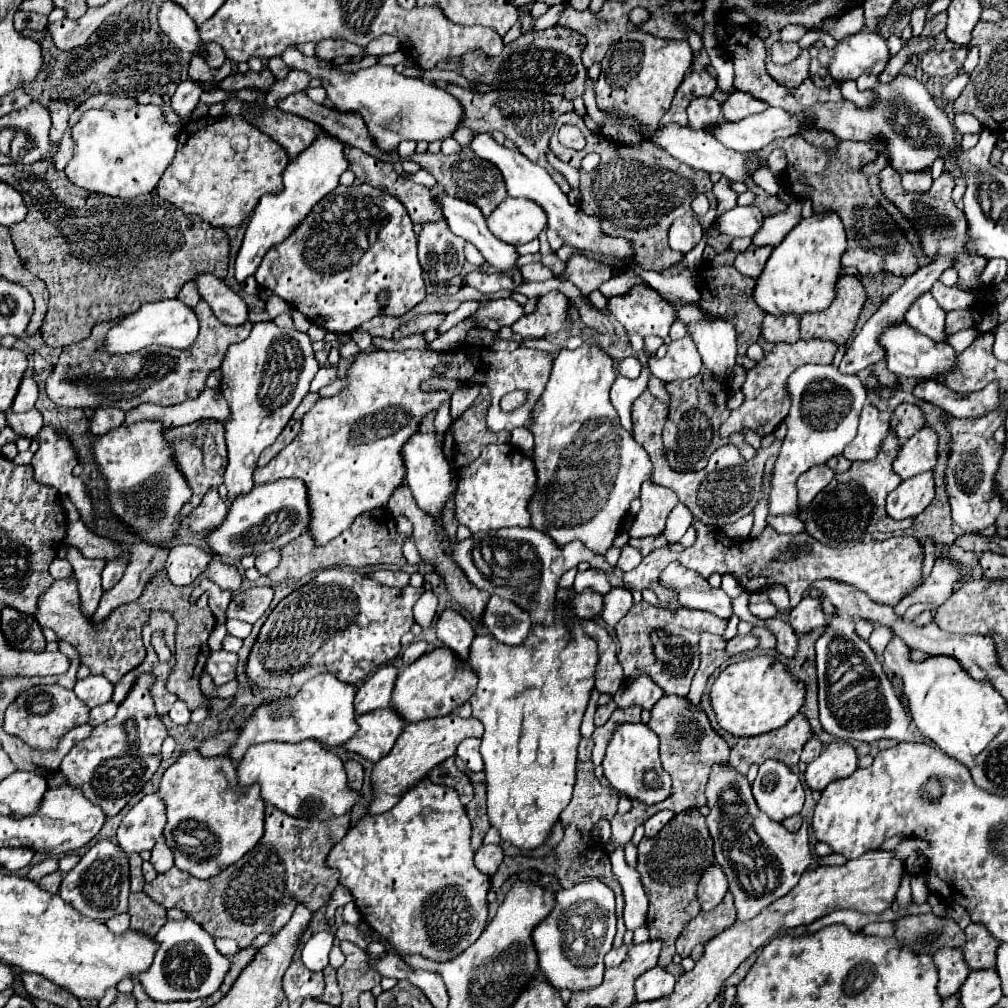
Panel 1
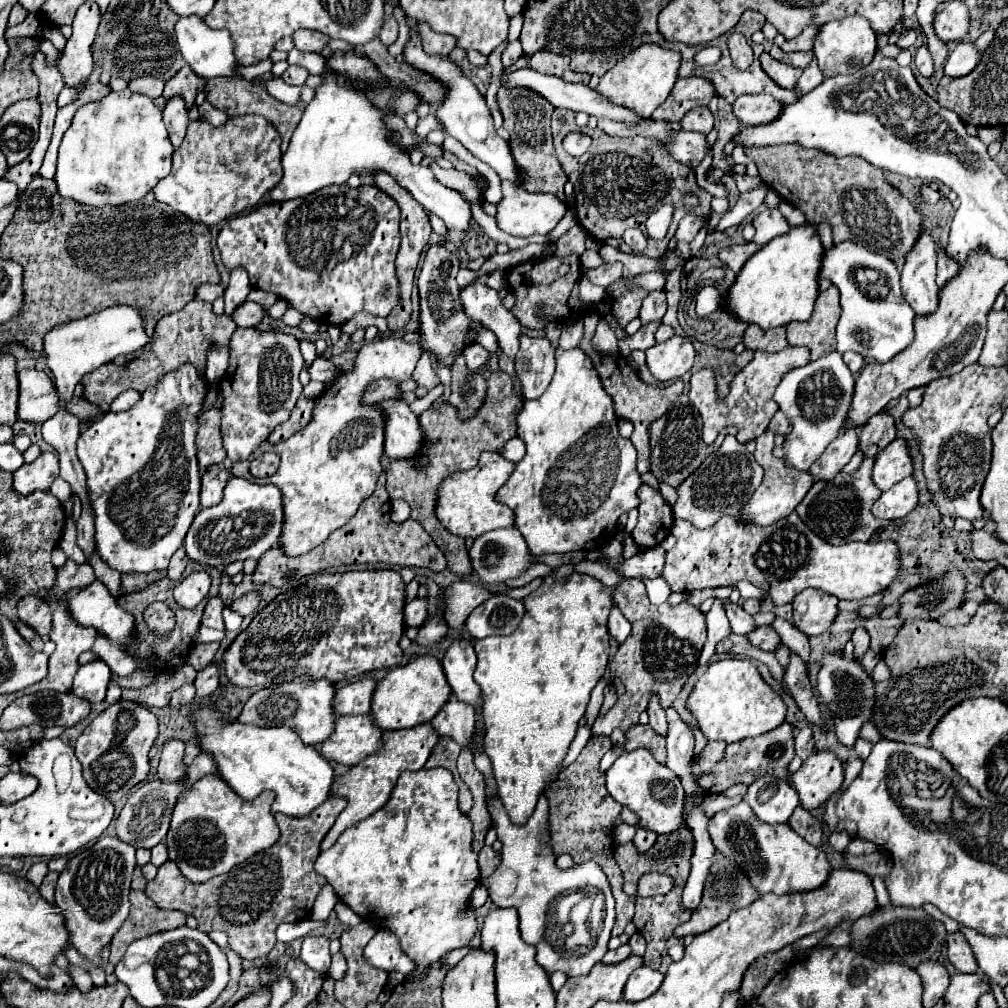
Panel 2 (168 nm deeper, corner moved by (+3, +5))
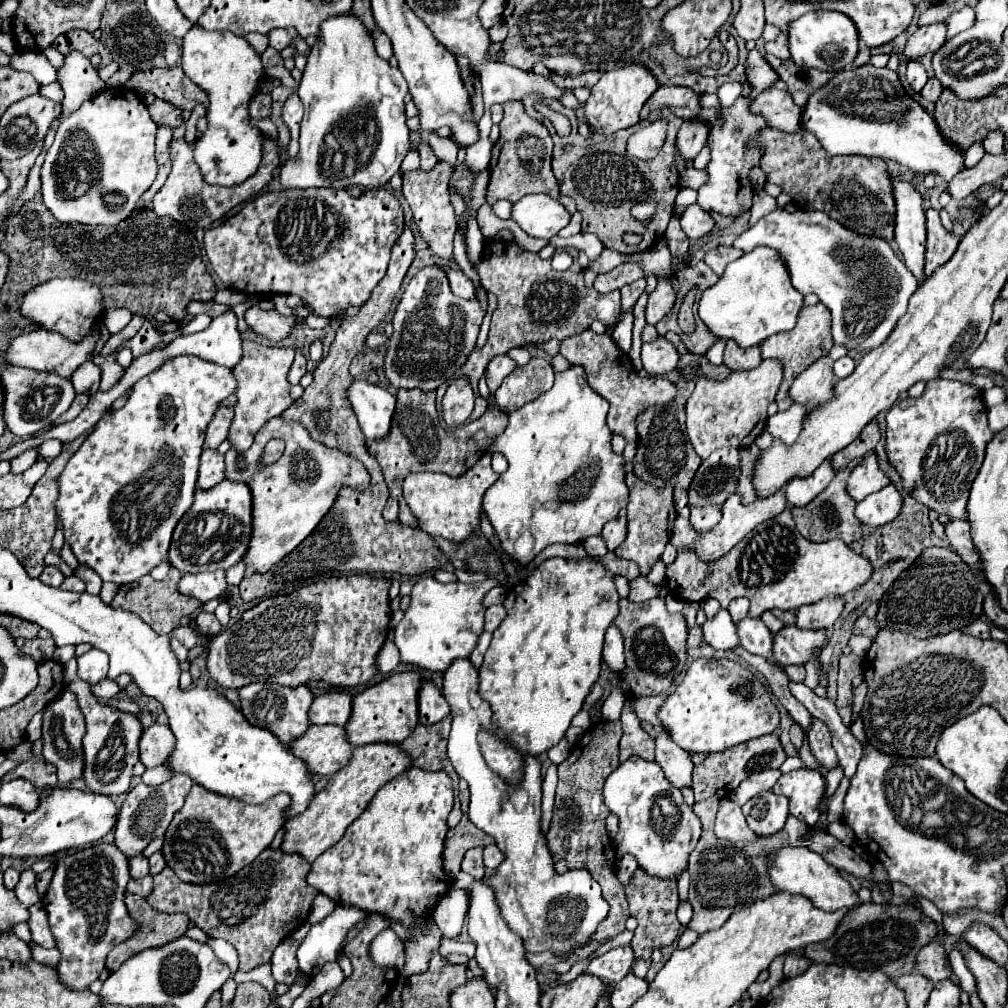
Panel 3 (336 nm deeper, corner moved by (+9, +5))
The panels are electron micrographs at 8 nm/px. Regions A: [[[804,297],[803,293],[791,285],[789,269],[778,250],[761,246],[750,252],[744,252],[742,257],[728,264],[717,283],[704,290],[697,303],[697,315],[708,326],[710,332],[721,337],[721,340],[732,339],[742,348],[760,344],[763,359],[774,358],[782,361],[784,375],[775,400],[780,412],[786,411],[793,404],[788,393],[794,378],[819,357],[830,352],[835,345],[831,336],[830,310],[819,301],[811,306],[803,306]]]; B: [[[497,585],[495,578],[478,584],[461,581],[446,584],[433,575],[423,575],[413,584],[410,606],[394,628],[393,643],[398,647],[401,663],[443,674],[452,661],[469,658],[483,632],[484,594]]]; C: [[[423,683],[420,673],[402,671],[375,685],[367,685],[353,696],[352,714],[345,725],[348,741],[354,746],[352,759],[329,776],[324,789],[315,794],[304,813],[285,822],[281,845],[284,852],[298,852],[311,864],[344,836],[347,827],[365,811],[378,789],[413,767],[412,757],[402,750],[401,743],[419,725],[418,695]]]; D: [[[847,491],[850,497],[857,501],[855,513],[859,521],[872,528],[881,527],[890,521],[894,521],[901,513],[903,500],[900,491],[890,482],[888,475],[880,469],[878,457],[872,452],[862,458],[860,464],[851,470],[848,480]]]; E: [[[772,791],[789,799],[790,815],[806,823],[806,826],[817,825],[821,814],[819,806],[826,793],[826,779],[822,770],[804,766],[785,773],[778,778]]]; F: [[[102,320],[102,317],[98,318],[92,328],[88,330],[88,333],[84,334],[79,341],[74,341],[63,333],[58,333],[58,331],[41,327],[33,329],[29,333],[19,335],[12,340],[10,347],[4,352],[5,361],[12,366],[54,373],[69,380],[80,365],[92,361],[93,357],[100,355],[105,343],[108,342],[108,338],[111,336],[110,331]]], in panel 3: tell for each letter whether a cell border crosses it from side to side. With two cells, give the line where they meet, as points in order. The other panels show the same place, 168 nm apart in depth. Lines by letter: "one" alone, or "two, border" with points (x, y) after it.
A: two, border (803, 306), (797, 314), (792, 328), (776, 332), (768, 336), (760, 344)
B: one
C: two, border (400, 743), (376, 741), (374, 743), (359, 744), (354, 747)
D: two, border (890, 483), (873, 492), (857, 502)
E: one
F: one

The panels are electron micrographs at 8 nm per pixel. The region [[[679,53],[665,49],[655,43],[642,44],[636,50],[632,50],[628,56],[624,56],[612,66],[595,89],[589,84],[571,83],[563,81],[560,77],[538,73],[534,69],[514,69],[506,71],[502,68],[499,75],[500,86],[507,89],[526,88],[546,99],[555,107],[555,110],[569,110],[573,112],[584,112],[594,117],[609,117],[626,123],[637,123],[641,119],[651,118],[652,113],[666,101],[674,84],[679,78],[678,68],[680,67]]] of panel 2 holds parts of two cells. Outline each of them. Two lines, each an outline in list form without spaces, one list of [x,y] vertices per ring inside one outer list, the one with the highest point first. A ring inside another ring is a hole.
[[[655,43],[642,44],[599,78],[595,91],[598,91],[601,97],[608,98],[612,104],[625,106],[642,119],[651,118],[652,113],[666,101],[679,78],[680,58],[679,53]]]
[[[503,67],[501,75],[499,75],[500,86],[507,89],[531,89],[535,93],[539,93],[548,103],[552,104],[555,110],[569,110],[575,113],[582,111],[589,116],[609,117],[609,119],[616,119],[617,121],[624,121],[626,123],[637,123],[642,119],[630,109],[625,108],[625,106],[612,104],[608,98],[601,97],[600,93],[592,89],[589,84],[563,81],[560,77],[538,73],[538,71],[534,71],[534,69],[530,69],[529,67],[514,69],[514,71],[510,71],[510,73],[506,71],[506,68],[507,67]]]

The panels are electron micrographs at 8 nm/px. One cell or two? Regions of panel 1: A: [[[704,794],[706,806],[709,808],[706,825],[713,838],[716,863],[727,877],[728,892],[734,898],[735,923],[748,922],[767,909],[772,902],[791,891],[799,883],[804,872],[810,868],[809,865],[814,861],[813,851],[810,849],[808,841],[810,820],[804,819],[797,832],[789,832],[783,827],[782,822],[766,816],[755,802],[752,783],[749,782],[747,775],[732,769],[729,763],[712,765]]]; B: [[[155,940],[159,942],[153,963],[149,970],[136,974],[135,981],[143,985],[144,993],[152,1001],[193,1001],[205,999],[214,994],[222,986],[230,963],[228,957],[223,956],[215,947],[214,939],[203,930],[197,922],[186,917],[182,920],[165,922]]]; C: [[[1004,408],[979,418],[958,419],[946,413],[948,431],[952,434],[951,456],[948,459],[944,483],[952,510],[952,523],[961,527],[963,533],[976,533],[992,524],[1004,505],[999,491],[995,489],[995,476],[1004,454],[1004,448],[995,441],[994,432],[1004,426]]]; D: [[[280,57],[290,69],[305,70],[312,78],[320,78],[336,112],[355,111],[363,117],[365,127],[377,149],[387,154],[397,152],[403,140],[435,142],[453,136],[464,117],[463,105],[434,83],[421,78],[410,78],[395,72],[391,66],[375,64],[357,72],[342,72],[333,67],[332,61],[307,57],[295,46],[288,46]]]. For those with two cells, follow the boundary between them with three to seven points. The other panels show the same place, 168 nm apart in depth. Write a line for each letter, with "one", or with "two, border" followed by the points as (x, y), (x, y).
A: one
B: one
C: one
D: one

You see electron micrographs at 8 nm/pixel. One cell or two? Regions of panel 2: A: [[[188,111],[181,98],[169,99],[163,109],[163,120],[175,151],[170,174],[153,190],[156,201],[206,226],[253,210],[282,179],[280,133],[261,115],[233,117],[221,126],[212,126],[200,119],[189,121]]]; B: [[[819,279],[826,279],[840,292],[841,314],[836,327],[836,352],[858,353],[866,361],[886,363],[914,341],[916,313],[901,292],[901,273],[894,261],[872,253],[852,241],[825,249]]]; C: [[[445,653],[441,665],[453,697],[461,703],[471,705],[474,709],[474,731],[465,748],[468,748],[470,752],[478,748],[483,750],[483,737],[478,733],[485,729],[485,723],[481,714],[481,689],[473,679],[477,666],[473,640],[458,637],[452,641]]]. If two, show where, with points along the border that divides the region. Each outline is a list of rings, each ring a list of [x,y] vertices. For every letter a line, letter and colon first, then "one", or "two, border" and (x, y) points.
A: two, border (191, 122), (186, 127), (179, 146), (174, 149)
B: one
C: one

